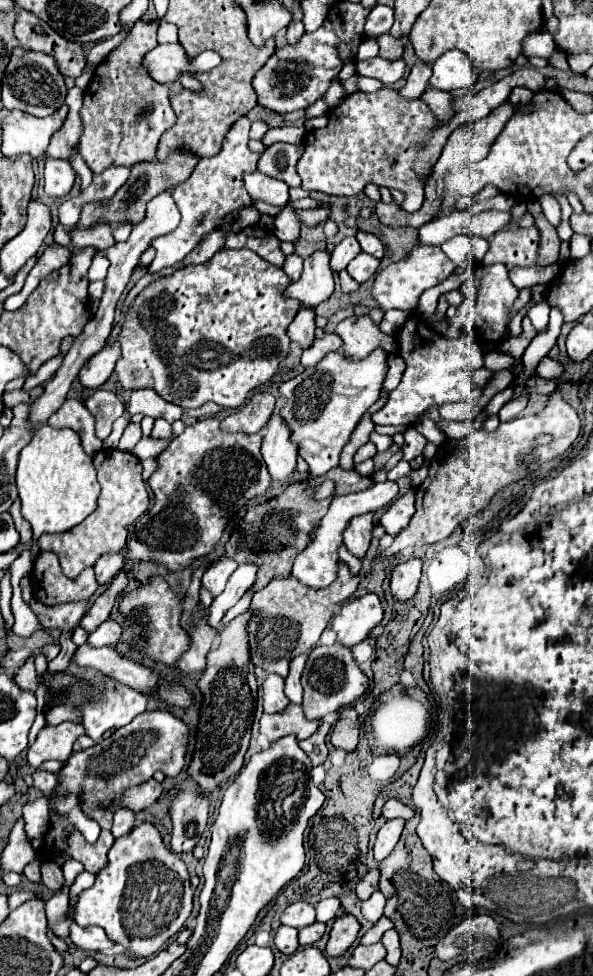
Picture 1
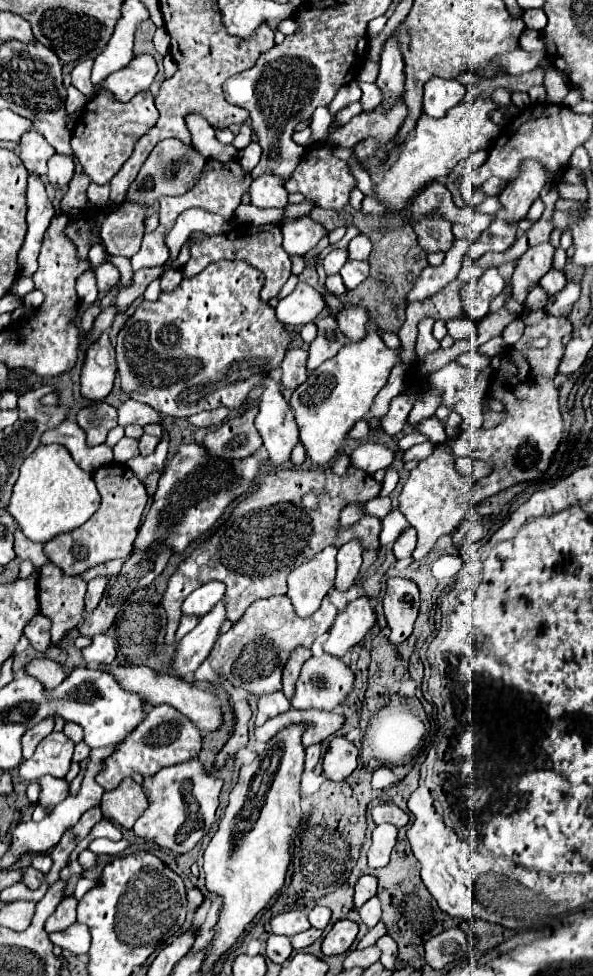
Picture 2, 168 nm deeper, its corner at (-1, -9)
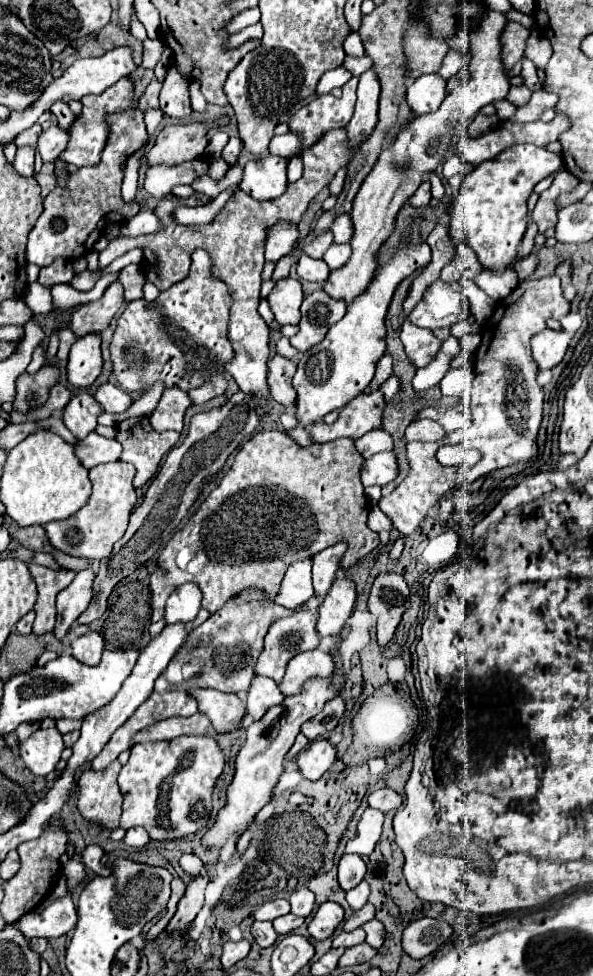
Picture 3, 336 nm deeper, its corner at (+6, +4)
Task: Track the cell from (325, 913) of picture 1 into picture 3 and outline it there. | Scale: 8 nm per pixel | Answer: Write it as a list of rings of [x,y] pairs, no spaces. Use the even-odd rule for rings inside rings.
[[[298,889],[290,895],[290,913],[300,915],[300,917],[308,917],[314,909],[314,893],[310,889]]]

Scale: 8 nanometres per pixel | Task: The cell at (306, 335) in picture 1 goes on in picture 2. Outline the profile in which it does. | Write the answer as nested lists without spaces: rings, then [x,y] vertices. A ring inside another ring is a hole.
[[[291,348],[281,364],[281,382],[285,388],[293,390],[307,380],[307,352],[303,348]]]

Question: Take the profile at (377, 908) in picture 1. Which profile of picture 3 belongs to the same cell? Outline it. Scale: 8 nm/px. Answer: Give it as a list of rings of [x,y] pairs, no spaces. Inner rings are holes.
[[[360,881],[354,889],[346,891],[346,901],[356,911],[356,909],[362,909],[362,905],[368,901],[368,895],[370,895],[368,883],[366,881]]]

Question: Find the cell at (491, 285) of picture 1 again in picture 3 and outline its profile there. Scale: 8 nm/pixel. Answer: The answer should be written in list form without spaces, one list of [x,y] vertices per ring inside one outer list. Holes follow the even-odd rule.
[[[458,243],[456,245],[456,253],[452,257],[452,261],[442,269],[440,279],[446,283],[456,283],[462,277],[472,279],[476,273],[482,271],[482,265],[478,265],[478,257],[476,253],[466,245],[466,243]]]

